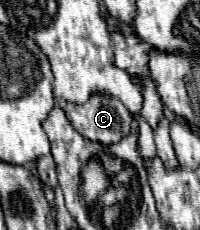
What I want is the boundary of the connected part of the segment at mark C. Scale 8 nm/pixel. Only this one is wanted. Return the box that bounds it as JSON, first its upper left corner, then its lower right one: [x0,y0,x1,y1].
[64,93,132,145]

